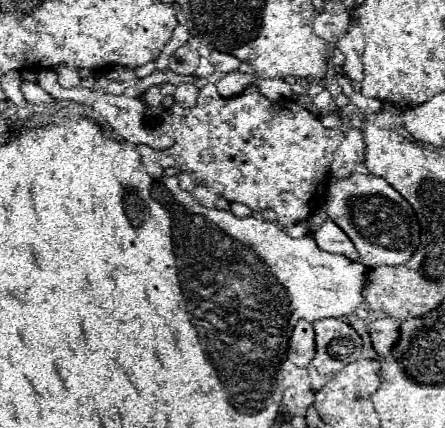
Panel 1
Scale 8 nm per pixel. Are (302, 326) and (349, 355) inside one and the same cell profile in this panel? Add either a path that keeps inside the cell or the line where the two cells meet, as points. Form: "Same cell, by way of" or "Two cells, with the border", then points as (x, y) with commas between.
Two cells, with the border (307, 369), (308, 364), (312, 361), (312, 358), (315, 354), (315, 332), (314, 325), (312, 322)

